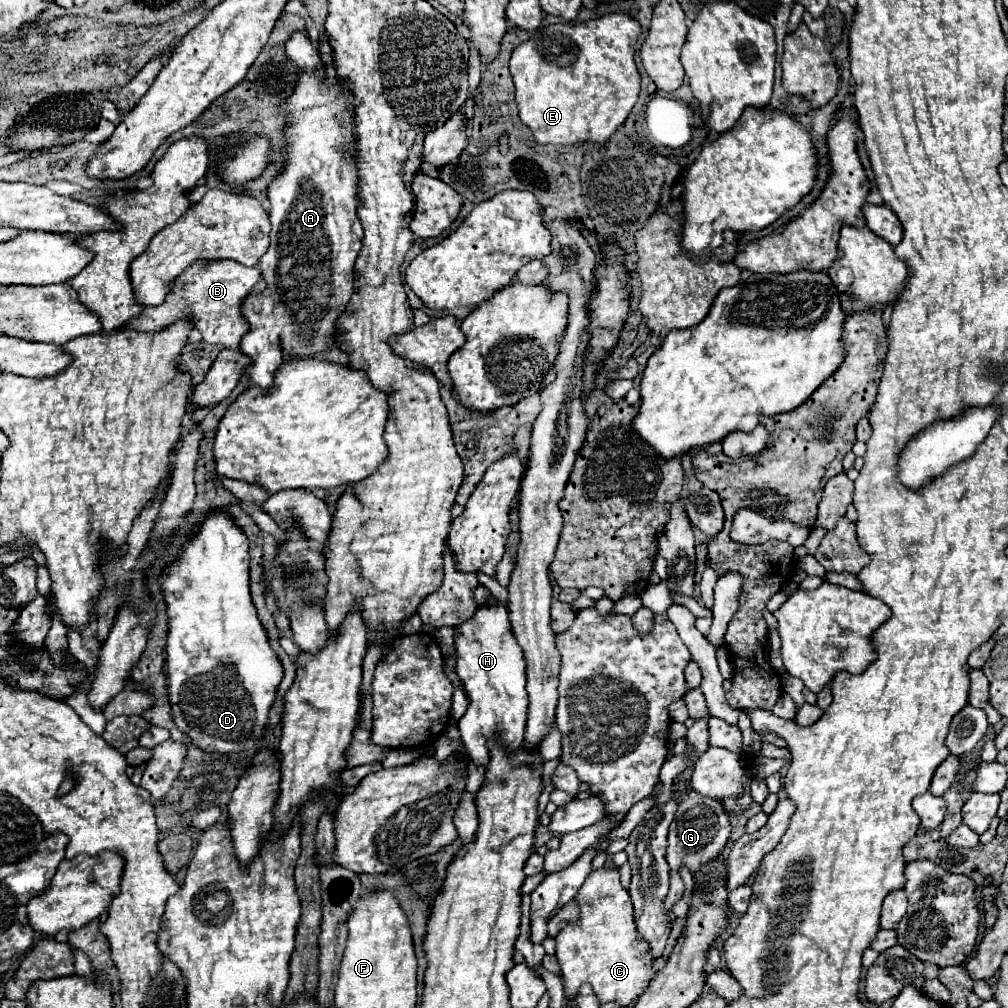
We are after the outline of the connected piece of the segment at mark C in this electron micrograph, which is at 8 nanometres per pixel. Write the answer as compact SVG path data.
M618 868L592 870L574 900L580 906L580 916L556 938L556 958L562 968L566 1000L574 998L584 982L590 982L602 1002L616 1000L618 1004L632 1004L656 972L644 960L644 948L636 948L634 908L628 890L620 884Z

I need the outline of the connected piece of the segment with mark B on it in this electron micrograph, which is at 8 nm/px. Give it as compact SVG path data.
M216 260L212 264L194 264L188 272L176 278L172 292L166 296L162 306L144 308L138 318L128 322L130 330L138 332L160 332L178 320L192 320L192 332L196 344L186 344L180 352L180 372L190 372L192 386L200 384L208 374L218 352L224 348L238 348L244 332L248 332L248 322L240 314L240 304L246 294L260 280L258 268L244 268L242 264L230 260Z

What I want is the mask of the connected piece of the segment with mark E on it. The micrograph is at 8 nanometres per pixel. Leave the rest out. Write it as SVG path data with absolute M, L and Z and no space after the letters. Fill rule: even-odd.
M610 12L582 24L550 24L518 48L510 58L510 74L516 86L520 120L532 130L538 144L574 144L584 140L606 142L632 112L640 94L640 74L634 64L634 50L640 24L624 12Z

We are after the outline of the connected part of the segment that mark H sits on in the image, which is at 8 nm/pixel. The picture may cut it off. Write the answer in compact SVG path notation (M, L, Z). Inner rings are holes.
M492 598L480 606L474 616L458 624L454 634L456 648L456 674L462 680L468 696L468 708L458 722L462 744L476 764L488 762L486 742L490 736L498 736L500 744L508 750L520 748L526 728L528 694L526 691L526 662L520 644L512 636L512 624L508 620L506 602Z

